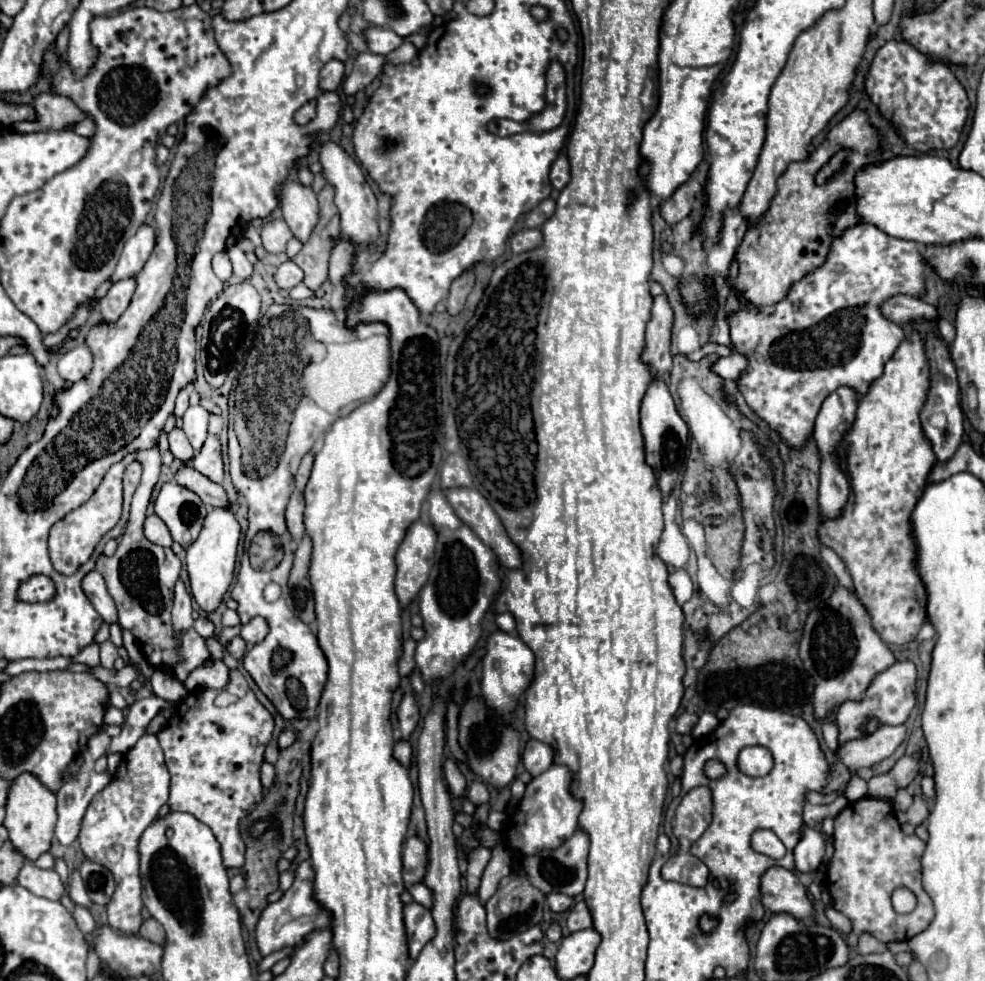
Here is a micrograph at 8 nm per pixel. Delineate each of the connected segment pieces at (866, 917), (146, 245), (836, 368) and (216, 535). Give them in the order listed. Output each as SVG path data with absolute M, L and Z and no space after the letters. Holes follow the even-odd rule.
M860 798L850 802L834 818L834 856L828 864L826 888L832 896L834 910L846 914L852 920L852 932L848 944L854 948L862 932L874 934L880 942L910 940L914 934L926 930L934 918L934 906L930 896L922 888L920 858L926 842L918 836L906 836L896 820L894 806L884 798ZM896 888L908 888L918 898L918 906L908 916L896 914L890 904L890 896Z
M140 226L140 230L126 242L118 266L114 270L114 274L110 276L110 282L118 282L124 278L134 278L146 264L150 252L154 250L154 230L150 226Z
M860 224L846 230L842 238L832 242L832 250L824 266L796 282L788 296L776 304L772 314L762 314L758 308L744 302L744 308L730 318L734 350L748 358L748 372L740 376L736 384L748 406L764 418L770 428L780 432L790 446L802 448L812 436L814 418L830 392L838 386L850 386L864 396L868 386L882 376L884 364L906 338L900 326L880 314L880 304L894 294L924 294L922 256L918 244L888 236L874 224Z
M216 508L206 516L204 528L202 528L198 540L186 550L186 570L188 570L188 578L190 578L190 594L196 600L196 604L208 614L220 606L224 594L228 592L228 588L232 584L238 542L240 542L240 524L238 524L234 512Z

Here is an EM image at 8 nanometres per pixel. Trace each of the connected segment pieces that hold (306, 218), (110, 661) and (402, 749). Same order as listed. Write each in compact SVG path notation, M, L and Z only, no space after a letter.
M290 180L280 186L278 194L280 194L280 208L286 224L290 226L294 238L306 244L320 218L318 198L314 190L302 186L300 182Z
M110 640L100 644L100 662L104 668L114 668L116 658L118 658L118 648Z
M402 740L402 742L398 742L396 746L394 746L394 758L402 764L402 766L410 766L410 758L412 758L412 748L410 748L410 744L406 742L406 740Z

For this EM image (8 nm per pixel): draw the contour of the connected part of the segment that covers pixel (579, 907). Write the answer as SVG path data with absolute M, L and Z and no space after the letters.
M584 902L574 904L574 908L568 914L568 922L566 922L570 932L578 932L578 930L586 930L592 926L592 916L588 912L588 906Z

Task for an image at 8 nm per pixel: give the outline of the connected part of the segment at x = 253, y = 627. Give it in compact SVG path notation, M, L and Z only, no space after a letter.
M252 618L248 624L242 626L242 632L240 632L240 636L250 644L262 642L266 634L268 634L268 622L264 618Z

